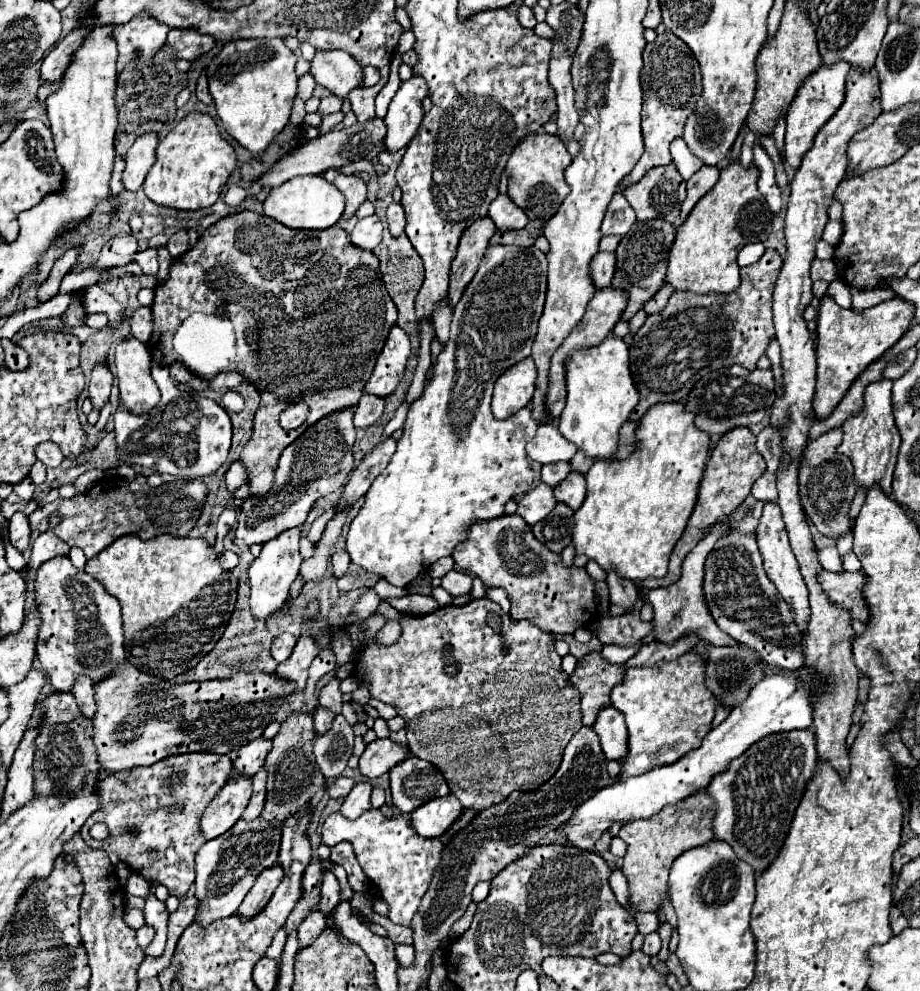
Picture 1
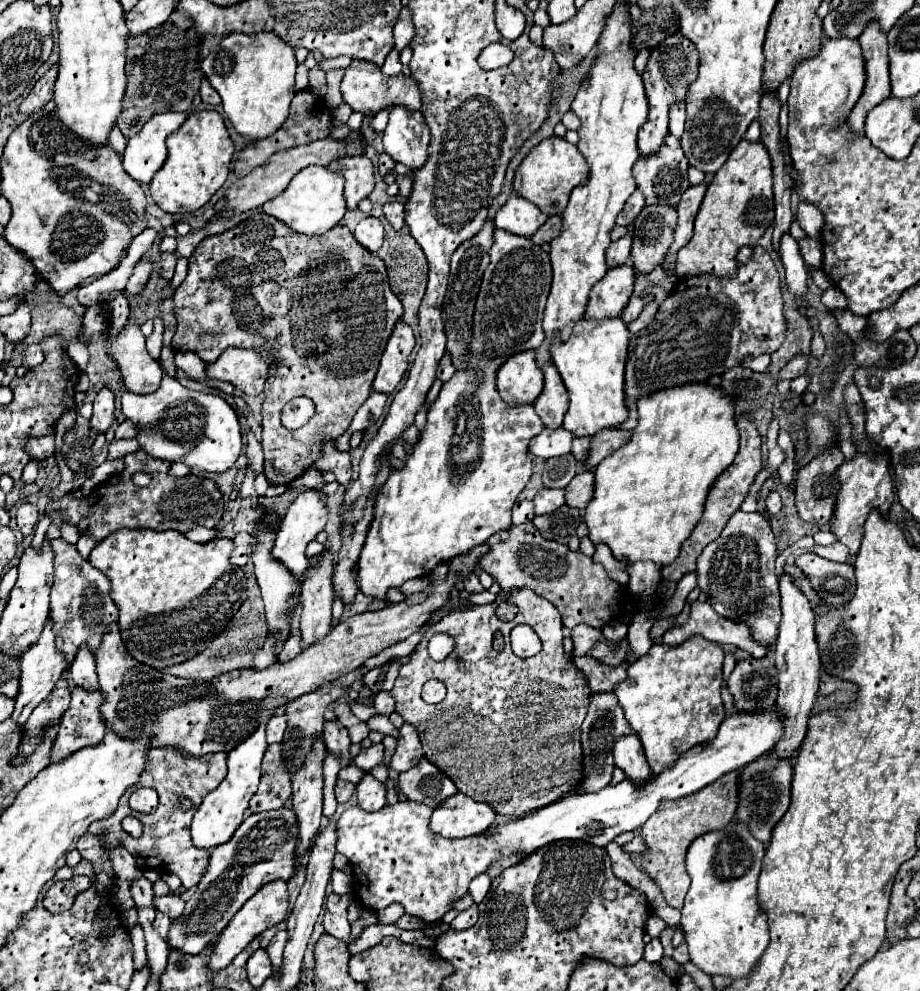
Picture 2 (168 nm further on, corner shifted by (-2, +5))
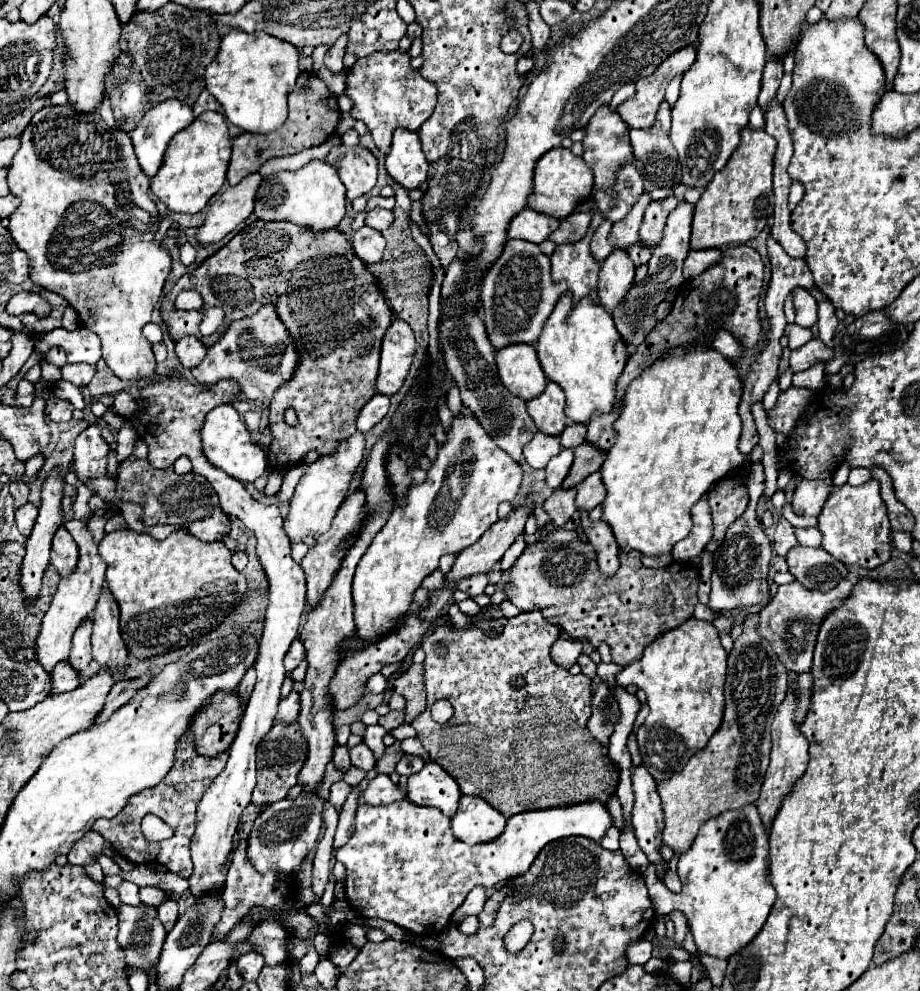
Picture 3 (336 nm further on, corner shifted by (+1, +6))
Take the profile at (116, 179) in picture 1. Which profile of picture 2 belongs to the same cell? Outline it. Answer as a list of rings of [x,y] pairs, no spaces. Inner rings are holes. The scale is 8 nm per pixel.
[[[115,125],[109,134],[108,145],[112,147],[114,151],[123,156],[126,144],[127,139],[123,136],[120,129]]]

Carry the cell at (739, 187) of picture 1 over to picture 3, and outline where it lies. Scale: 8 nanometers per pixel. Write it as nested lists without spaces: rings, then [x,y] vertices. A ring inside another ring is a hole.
[[[743,129],[739,147],[729,157],[727,165],[715,173],[695,205],[691,249],[727,247],[731,243],[745,243],[759,235],[767,217],[773,213],[773,153],[775,139],[767,135],[765,129]]]

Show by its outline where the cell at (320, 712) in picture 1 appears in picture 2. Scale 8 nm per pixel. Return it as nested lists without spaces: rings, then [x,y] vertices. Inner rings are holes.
[[[334,720],[334,722],[326,722],[326,724],[324,724],[322,738],[324,738],[324,742],[326,742],[328,752],[340,756],[342,768],[352,764],[352,756],[350,756],[350,750],[348,750],[348,746],[350,746],[348,730],[346,730],[338,720]]]

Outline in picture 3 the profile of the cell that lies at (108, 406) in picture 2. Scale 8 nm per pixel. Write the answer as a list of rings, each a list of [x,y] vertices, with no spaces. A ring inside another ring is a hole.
[[[91,423],[75,441],[75,471],[81,481],[105,475],[109,445],[101,437],[101,425]]]

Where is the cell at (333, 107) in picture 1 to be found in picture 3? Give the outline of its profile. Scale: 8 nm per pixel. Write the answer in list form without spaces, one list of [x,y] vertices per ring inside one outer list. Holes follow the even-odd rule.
[[[339,37],[337,45],[333,45],[333,47],[325,53],[323,63],[325,63],[325,67],[327,67],[331,73],[335,73],[335,75],[337,75],[337,73],[341,73],[341,71],[345,71],[345,67],[343,67],[345,45],[347,45],[347,37]]]

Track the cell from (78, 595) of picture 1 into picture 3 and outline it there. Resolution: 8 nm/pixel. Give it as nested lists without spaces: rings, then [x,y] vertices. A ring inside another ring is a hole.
[[[59,527],[57,533],[55,533],[55,537],[53,537],[51,565],[65,579],[65,577],[69,577],[77,569],[77,563],[79,563],[77,545],[75,545],[71,533],[65,527]]]

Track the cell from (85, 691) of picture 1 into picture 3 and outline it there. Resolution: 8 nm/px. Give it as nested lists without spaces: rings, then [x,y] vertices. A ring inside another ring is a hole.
[[[87,619],[75,631],[73,647],[71,647],[71,655],[69,655],[69,665],[77,673],[83,673],[89,667],[89,663],[91,663],[91,621]]]

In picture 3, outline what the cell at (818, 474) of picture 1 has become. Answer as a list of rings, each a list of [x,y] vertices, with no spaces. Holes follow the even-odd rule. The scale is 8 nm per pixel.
[[[827,477],[827,479],[801,479],[801,483],[797,485],[795,493],[793,493],[793,511],[797,515],[803,515],[803,517],[817,517],[827,501],[827,493],[831,493],[831,487],[833,487],[833,477]]]

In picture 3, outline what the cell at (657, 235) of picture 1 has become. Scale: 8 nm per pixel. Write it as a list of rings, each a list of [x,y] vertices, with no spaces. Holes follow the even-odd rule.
[[[675,195],[663,199],[663,201],[651,201],[649,203],[649,207],[645,209],[641,231],[639,231],[639,243],[641,245],[655,249],[661,243],[667,215],[677,207],[677,203],[679,201],[675,199]]]

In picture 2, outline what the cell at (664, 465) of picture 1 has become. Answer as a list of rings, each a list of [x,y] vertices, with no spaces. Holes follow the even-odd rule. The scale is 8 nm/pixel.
[[[690,382],[690,386],[672,386],[670,390],[656,390],[652,392],[650,396],[644,396],[638,400],[638,426],[632,430],[632,438],[628,440],[626,446],[622,446],[618,452],[614,452],[610,458],[602,460],[594,474],[596,474],[596,492],[594,492],[594,498],[592,502],[586,506],[586,514],[584,514],[584,522],[588,524],[588,530],[590,530],[590,540],[594,544],[608,544],[614,558],[622,560],[622,562],[638,562],[638,560],[652,560],[656,564],[670,564],[674,562],[674,558],[678,556],[680,552],[680,546],[684,540],[688,540],[688,536],[692,534],[694,526],[698,524],[700,516],[702,516],[702,510],[704,510],[704,502],[708,498],[708,492],[710,492],[710,486],[712,482],[718,480],[718,474],[722,474],[722,470],[726,470],[726,466],[730,466],[730,462],[734,460],[736,452],[738,452],[738,428],[736,428],[736,408],[734,408],[734,402],[730,402],[730,398],[726,398],[722,394],[722,390],[706,384],[706,382]]]

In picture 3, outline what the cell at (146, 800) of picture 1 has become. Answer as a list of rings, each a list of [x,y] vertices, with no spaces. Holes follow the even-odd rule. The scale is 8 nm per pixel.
[[[183,735],[177,743],[175,763],[173,763],[171,771],[163,777],[163,781],[151,789],[143,789],[137,795],[133,795],[127,801],[127,805],[123,807],[123,813],[119,813],[119,817],[113,817],[111,821],[107,821],[107,819],[95,821],[93,829],[97,833],[101,833],[105,841],[113,843],[113,849],[117,849],[121,857],[125,857],[137,865],[161,863],[171,873],[177,873],[181,877],[191,877],[193,863],[191,863],[191,855],[189,855],[189,843],[191,843],[193,829],[195,829],[195,809],[197,809],[197,803],[203,797],[203,793],[207,791],[207,787],[223,771],[225,763],[227,763],[227,755],[217,755],[217,757],[197,755],[193,749],[191,737]],[[147,813],[153,813],[153,815],[161,817],[167,825],[171,825],[175,831],[173,837],[165,839],[161,843],[149,843],[141,835],[141,829],[139,829],[141,819]]]

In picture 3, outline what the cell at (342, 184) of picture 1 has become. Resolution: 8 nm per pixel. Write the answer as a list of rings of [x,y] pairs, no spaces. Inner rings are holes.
[[[361,145],[357,147],[333,147],[325,159],[329,165],[337,167],[343,185],[347,187],[347,199],[353,201],[367,195],[377,183],[377,159],[373,153]]]

